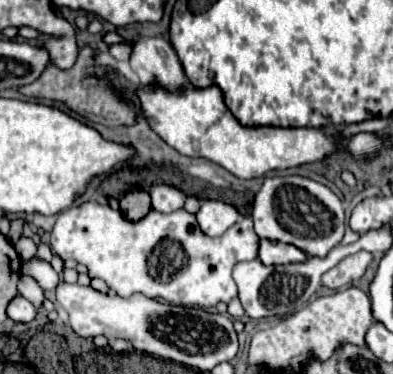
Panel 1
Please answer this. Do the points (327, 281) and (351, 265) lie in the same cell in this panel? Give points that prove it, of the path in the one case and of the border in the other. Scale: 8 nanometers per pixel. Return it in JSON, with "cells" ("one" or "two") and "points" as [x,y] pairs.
{"cells":"one","points":[[331,285]]}

